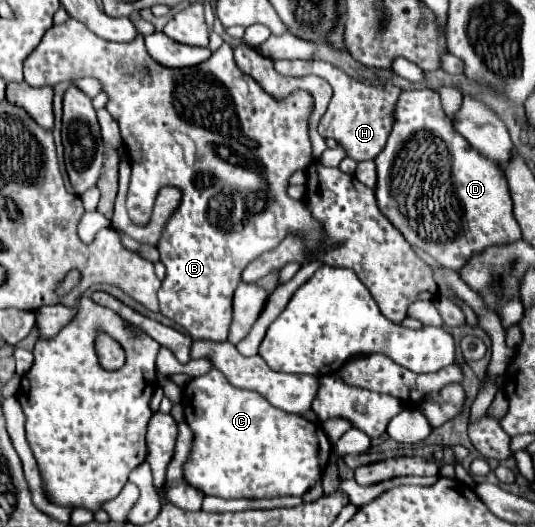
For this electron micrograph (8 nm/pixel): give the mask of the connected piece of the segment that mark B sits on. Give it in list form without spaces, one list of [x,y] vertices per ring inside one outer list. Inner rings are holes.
[[[67,19],[61,25],[53,25],[41,39],[41,43],[31,51],[31,55],[25,59],[23,63],[23,71],[25,71],[25,81],[33,87],[41,87],[41,85],[57,85],[61,81],[71,81],[71,79],[79,79],[79,77],[95,77],[103,83],[103,91],[109,95],[109,103],[107,103],[107,111],[119,121],[121,127],[121,137],[123,137],[123,145],[127,149],[127,155],[131,157],[131,185],[129,185],[129,193],[127,193],[127,211],[129,217],[135,225],[147,225],[151,219],[151,211],[153,211],[153,203],[157,197],[157,191],[165,185],[175,185],[181,189],[183,199],[179,209],[171,215],[169,223],[165,225],[165,231],[161,235],[161,241],[157,245],[159,253],[161,253],[161,261],[167,267],[167,277],[159,289],[159,305],[161,305],[161,313],[165,317],[169,317],[171,321],[179,323],[191,337],[203,337],[203,339],[211,339],[211,341],[225,341],[229,335],[229,325],[233,319],[233,293],[237,289],[237,285],[241,283],[241,271],[247,267],[247,263],[251,263],[257,255],[261,255],[263,251],[273,249],[275,245],[279,245],[281,239],[285,239],[287,235],[299,235],[307,255],[317,255],[319,247],[325,241],[325,227],[321,221],[317,221],[311,211],[307,201],[295,201],[287,195],[287,187],[289,187],[289,177],[297,171],[297,169],[305,169],[313,163],[313,153],[311,153],[311,141],[309,141],[309,117],[313,113],[313,97],[307,91],[293,91],[289,97],[285,99],[275,99],[273,95],[265,93],[263,87],[251,79],[249,75],[245,75],[233,59],[233,47],[229,43],[223,43],[205,63],[197,65],[197,67],[185,67],[185,69],[167,69],[161,67],[159,63],[155,63],[149,53],[145,51],[145,43],[143,43],[143,35],[139,35],[133,43],[109,43],[101,37],[97,37],[93,31],[89,31],[81,21],[77,19]],[[265,223],[269,223],[273,229],[269,229],[269,235],[265,231]]]

